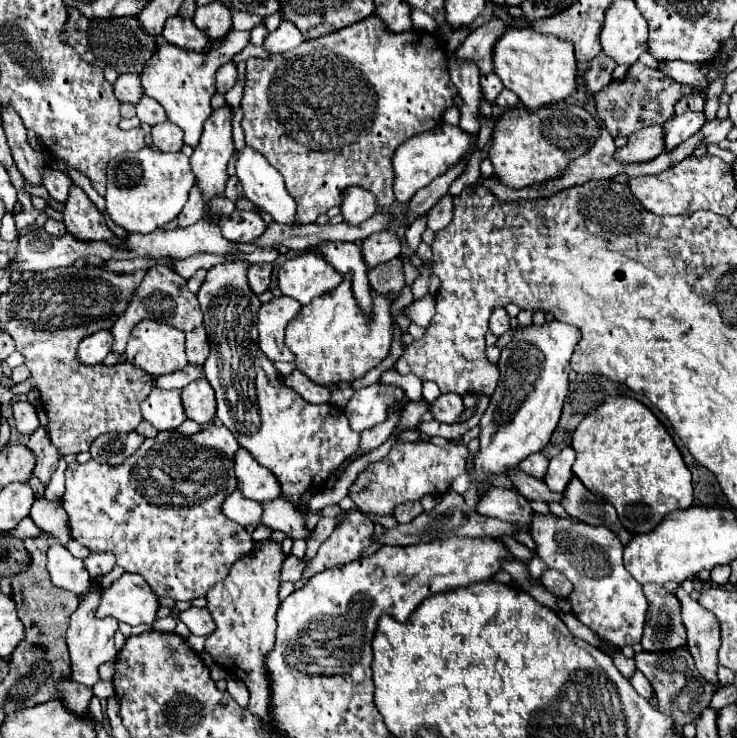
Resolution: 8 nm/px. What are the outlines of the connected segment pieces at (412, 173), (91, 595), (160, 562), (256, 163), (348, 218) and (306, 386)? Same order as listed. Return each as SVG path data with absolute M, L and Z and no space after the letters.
M441 123L435 129L429 129L425 133L419 133L405 141L397 153L393 155L393 169L395 169L395 199L399 203L407 203L421 187L429 185L435 177L443 175L449 167L457 165L465 155L471 153L475 148L477 137L470 136L461 131L458 126Z
M93 581L91 591L83 595L77 611L71 615L71 625L67 629L67 647L69 647L69 653L71 653L73 681L83 683L87 687L93 687L99 681L99 673L97 673L99 665L105 663L105 661L115 661L115 657L117 657L117 649L113 645L113 633L117 631L119 623L113 621L113 617L105 617L105 619L95 617L101 593L103 593L103 587Z
M207 425L199 435L181 435L177 431L159 431L157 437L149 437L141 443L141 447L137 449L137 453L133 453L133 457L129 457L129 461L113 467L113 465L101 465L93 459L89 459L87 463L79 465L77 461L67 465L65 471L65 495L63 495L63 507L67 511L69 517L69 529L71 529L71 537L75 541L79 541L81 545L85 545L91 553L113 553L115 555L115 565L123 567L127 573L139 573L145 577L145 581L153 587L153 591L159 597L173 597L177 601L193 601L197 597L205 597L205 593L217 583L223 581L229 575L229 569L233 565L233 561L239 561L241 557L245 557L245 553L251 553L255 547L255 541L251 539L251 535L245 531L245 527L237 525L235 521L229 521L223 513L221 513L221 501L225 501L225 497L237 489L237 477L233 473L233 453L237 453L237 449L241 449L239 441L235 439L235 435L227 429L227 427L213 427Z
M245 147L245 149L237 155L237 177L239 177L241 185L243 185L243 191L245 191L247 199L249 199L255 207L259 207L259 209L263 209L265 213L269 213L275 223L281 223L281 225L295 225L295 223L297 223L297 219L295 219L297 207L295 207L293 197L291 197L291 195L287 193L287 189L285 189L285 183L283 183L281 173L279 173L275 167L271 167L261 153L257 153L257 151L251 149L251 147Z
M349 187L345 191L343 203L341 203L341 215L347 225L361 225L375 211L377 211L375 199L369 191L365 191L361 187Z
M293 371L293 375L289 377L283 377L285 383L289 387L293 387L305 401L309 403L329 403L331 401L331 391L327 387L321 387L321 385L315 385L311 383L303 373L299 371Z

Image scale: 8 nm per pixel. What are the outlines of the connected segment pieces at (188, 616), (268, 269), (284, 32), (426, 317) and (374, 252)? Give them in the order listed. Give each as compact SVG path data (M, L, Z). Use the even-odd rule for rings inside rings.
M191 607L179 613L179 621L183 621L193 635L203 635L203 637L213 633L213 629L217 627L215 621L209 617L209 609L199 609L199 607Z
M265 263L265 265L251 265L249 267L249 285L253 289L253 293L261 295L269 289L269 283L271 283L271 273L273 273L273 265L271 263Z
M281 21L279 29L275 33L269 33L267 39L263 41L263 45L267 45L269 53L283 53L283 51L295 49L301 41L303 41L301 31L293 23Z
M425 295L425 297L415 299L413 303L405 305L403 307L403 315L411 323L415 323L419 327L427 327L431 323L433 315L435 315L435 299L433 299L433 295Z
M389 231L373 233L367 239L363 239L363 259L365 259L367 267L371 267L371 269L397 257L399 251L401 251L401 243Z

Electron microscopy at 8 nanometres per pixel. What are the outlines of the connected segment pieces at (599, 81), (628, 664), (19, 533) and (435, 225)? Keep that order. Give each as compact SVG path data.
M599 53L591 65L589 71L583 75L585 85L591 93L597 93L599 89L603 89L607 83L611 83L611 73L613 73L615 65L613 61L609 61L609 57L605 57L605 53Z
M617 653L615 655L615 667L623 673L623 677L631 677L631 673L635 671L635 665L633 665L633 659L627 659L623 653Z
M25 517L15 529L11 530L9 534L17 539L24 540L29 537L39 537L45 533L39 529L32 519Z
M445 195L445 197L439 199L439 205L429 211L429 221L427 221L427 225L429 225L429 229L433 229L435 233L441 231L441 229L445 229L445 225L451 221L451 217L453 217L453 203L451 203L451 201L453 201L451 195Z

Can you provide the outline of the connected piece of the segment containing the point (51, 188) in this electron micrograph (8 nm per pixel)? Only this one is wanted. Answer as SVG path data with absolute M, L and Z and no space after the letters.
M45 167L45 175L43 175L43 181L45 181L45 189L49 191L49 195L59 201L59 203L65 203L67 197L69 197L69 189L73 187L73 181L67 173L63 171L55 171L51 167Z

